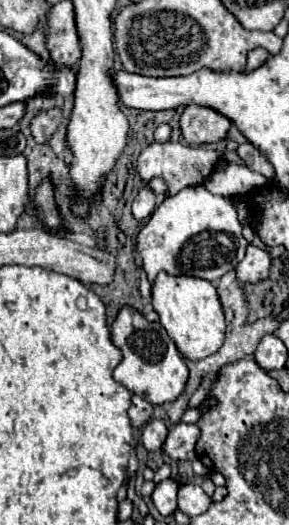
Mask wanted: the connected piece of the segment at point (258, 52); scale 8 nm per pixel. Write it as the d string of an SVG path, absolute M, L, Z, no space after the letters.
M254 49L248 55L248 71L256 71L260 65L264 65L268 61L270 53L266 53L266 49Z

